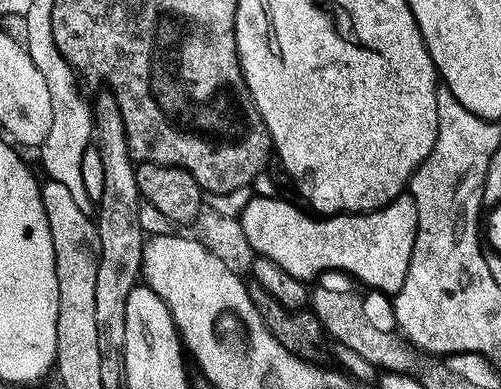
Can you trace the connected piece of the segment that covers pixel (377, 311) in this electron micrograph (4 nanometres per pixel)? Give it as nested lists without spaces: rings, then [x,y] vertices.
[[[343,272],[323,273],[316,286],[310,292],[310,311],[335,343],[350,346],[354,354],[362,354],[362,358],[366,358],[366,362],[378,370],[399,373],[413,371],[417,353],[399,331],[394,330],[389,320],[389,301],[381,293],[372,290],[367,293],[368,297],[364,297],[362,293],[356,292],[357,285]]]

